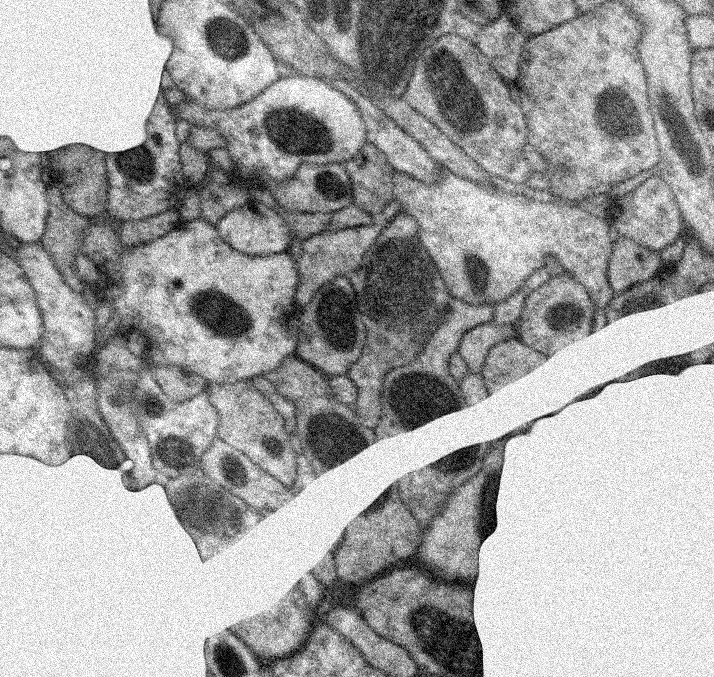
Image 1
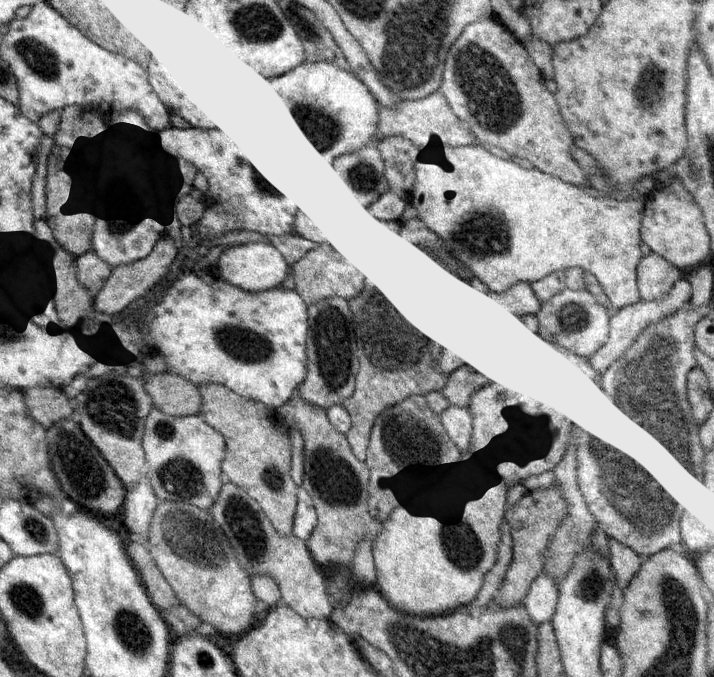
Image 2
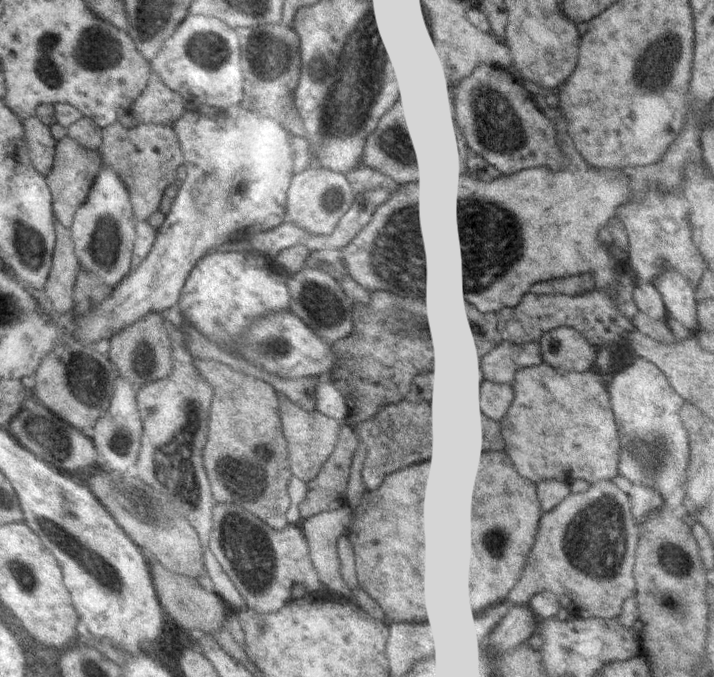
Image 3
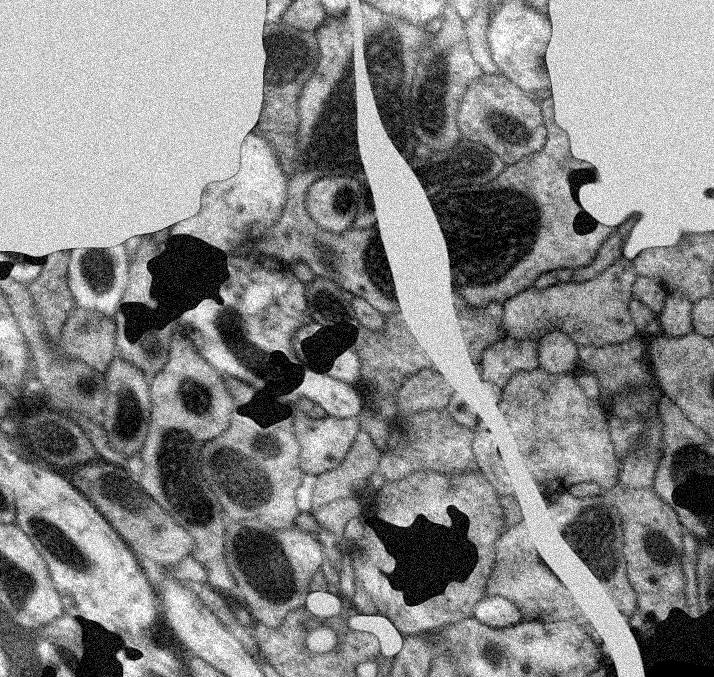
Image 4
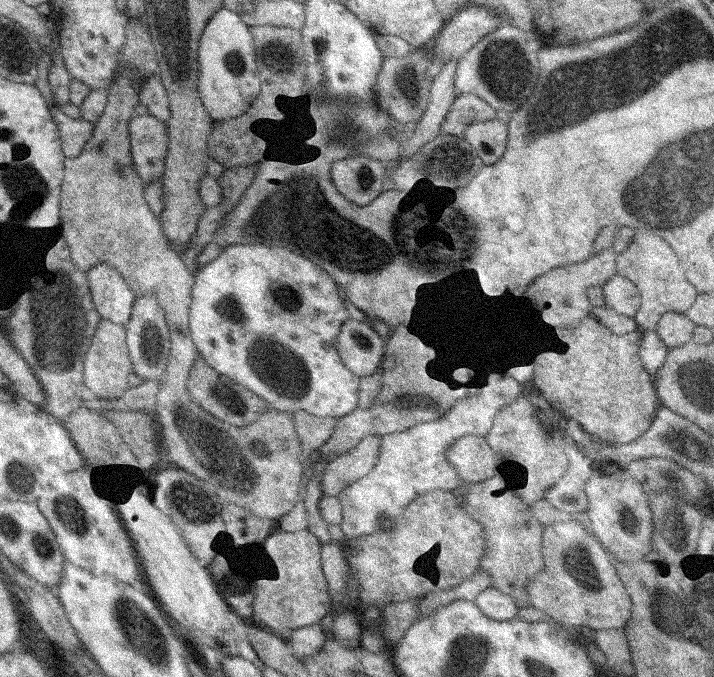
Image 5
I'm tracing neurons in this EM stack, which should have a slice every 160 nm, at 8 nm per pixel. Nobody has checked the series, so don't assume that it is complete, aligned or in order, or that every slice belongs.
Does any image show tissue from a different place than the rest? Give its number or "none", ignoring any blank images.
none

